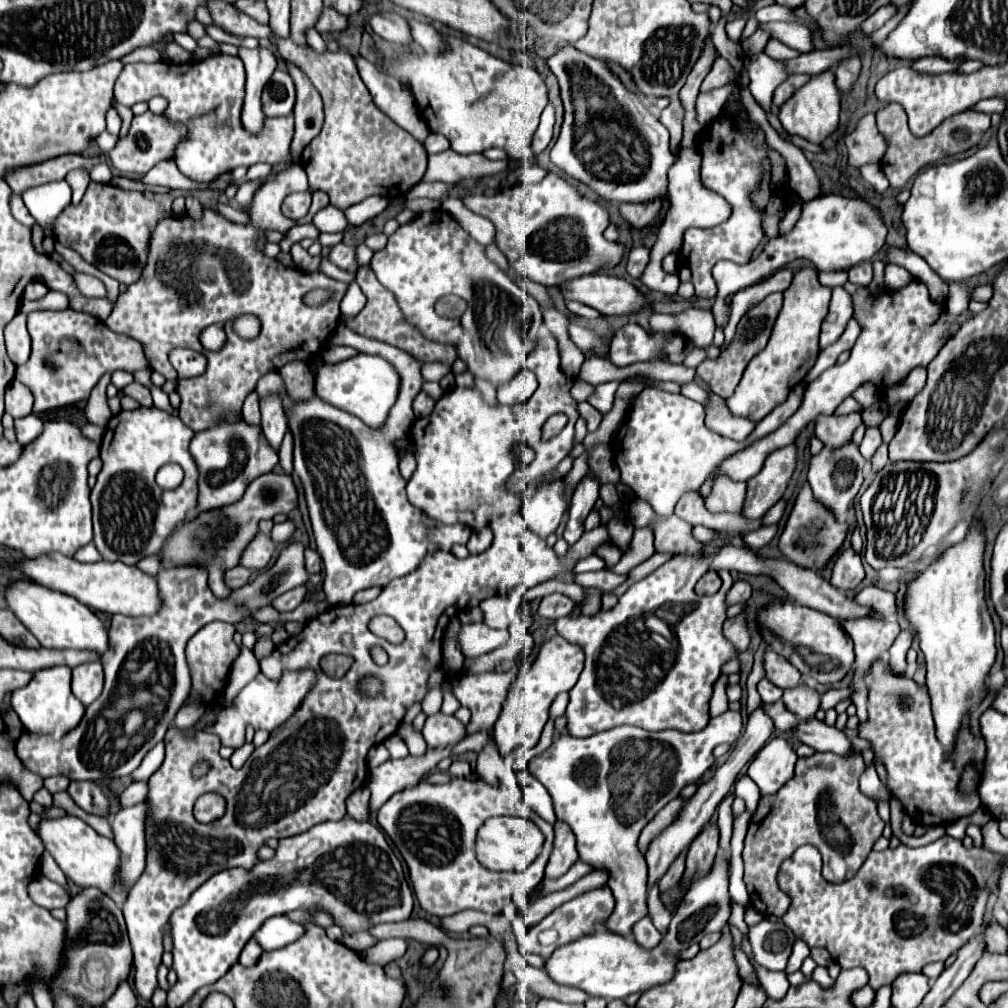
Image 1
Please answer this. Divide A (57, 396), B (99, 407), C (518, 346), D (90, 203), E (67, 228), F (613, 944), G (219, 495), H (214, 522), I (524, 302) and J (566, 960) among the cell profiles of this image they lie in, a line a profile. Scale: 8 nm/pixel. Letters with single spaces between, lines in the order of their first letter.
A
B
C I
D E
F J
G
H

